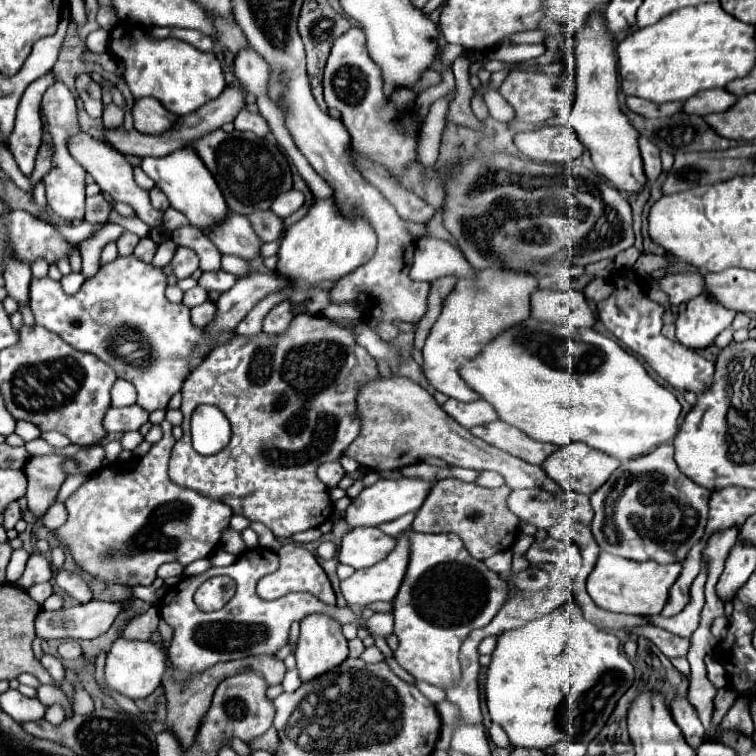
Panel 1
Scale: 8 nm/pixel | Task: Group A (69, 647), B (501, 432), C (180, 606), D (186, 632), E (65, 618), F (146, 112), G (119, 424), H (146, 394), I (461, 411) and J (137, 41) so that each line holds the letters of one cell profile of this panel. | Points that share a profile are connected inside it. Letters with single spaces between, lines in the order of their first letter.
A
B
C D
E
F
G
H
I
J

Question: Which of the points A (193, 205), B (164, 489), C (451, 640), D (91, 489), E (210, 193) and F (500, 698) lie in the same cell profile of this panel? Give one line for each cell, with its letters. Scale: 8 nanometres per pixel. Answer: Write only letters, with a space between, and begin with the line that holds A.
A E
B D
C
F

